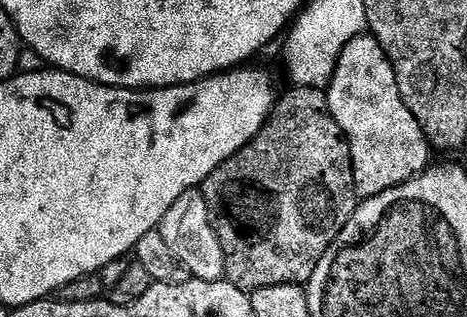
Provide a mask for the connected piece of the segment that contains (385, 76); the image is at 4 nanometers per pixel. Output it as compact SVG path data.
M358 34L342 49L336 72L326 90L326 99L350 145L354 190L359 199L388 192L388 188L396 188L427 169L432 155L431 144L424 132L420 132L416 116L408 112L408 104L404 104L396 84L394 69L373 34Z

